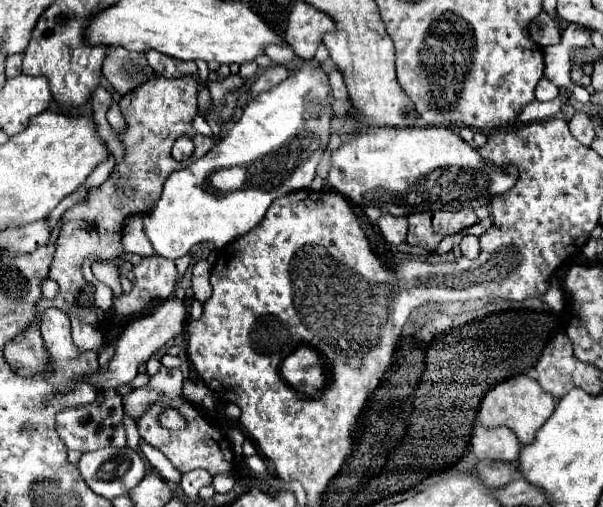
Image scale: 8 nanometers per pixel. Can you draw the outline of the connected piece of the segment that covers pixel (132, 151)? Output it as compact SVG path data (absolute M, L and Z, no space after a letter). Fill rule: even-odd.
M189 75L179 79L155 77L137 91L127 93L119 101L119 105L127 123L127 129L119 135L125 147L123 161L115 163L105 183L87 191L83 203L73 205L61 217L61 229L55 243L55 259L49 269L49 279L59 285L59 293L53 301L45 301L45 307L59 307L69 317L75 313L73 309L79 305L79 295L87 285L81 271L83 261L89 257L93 257L95 261L113 261L117 257L123 257L125 249L121 239L125 221L133 215L147 215L153 209L157 197L161 197L165 179L173 171L195 163L215 145L211 137L203 137L191 127L193 119L197 117L197 81ZM183 133L189 133L193 137L195 153L185 161L175 161L171 157L171 147Z

